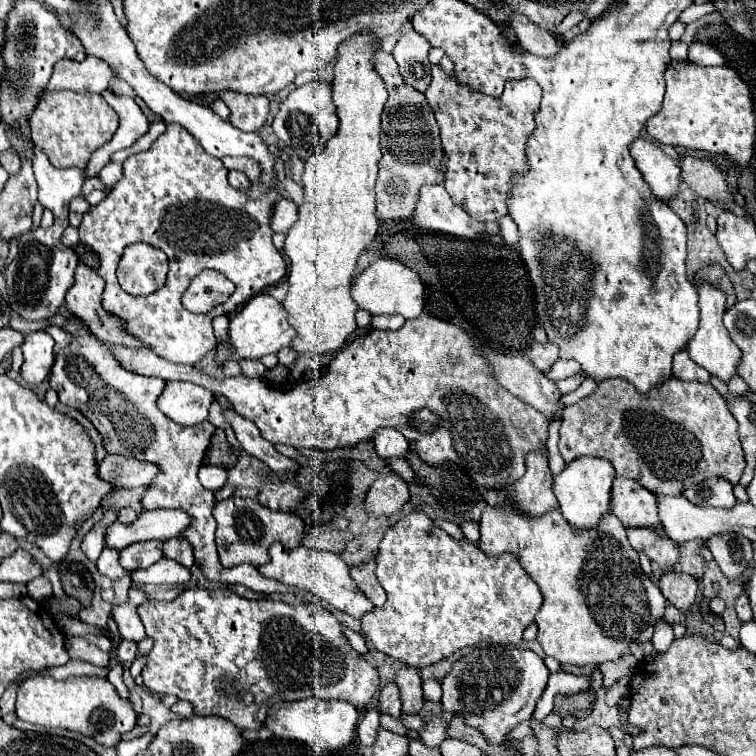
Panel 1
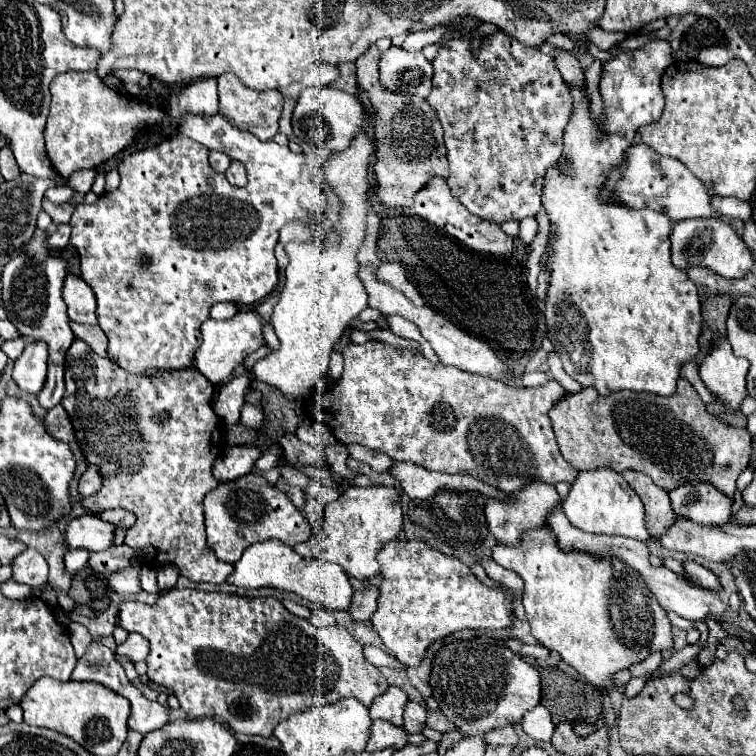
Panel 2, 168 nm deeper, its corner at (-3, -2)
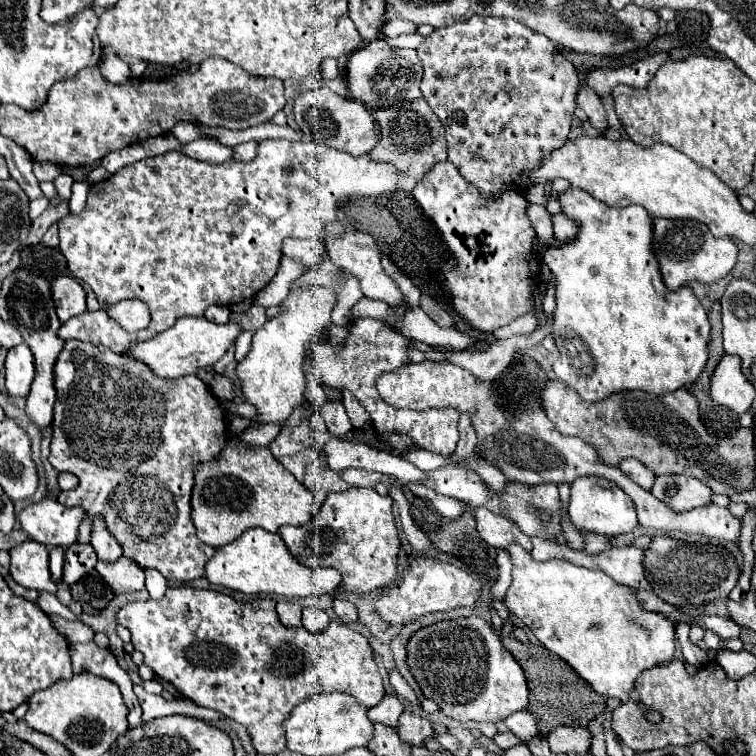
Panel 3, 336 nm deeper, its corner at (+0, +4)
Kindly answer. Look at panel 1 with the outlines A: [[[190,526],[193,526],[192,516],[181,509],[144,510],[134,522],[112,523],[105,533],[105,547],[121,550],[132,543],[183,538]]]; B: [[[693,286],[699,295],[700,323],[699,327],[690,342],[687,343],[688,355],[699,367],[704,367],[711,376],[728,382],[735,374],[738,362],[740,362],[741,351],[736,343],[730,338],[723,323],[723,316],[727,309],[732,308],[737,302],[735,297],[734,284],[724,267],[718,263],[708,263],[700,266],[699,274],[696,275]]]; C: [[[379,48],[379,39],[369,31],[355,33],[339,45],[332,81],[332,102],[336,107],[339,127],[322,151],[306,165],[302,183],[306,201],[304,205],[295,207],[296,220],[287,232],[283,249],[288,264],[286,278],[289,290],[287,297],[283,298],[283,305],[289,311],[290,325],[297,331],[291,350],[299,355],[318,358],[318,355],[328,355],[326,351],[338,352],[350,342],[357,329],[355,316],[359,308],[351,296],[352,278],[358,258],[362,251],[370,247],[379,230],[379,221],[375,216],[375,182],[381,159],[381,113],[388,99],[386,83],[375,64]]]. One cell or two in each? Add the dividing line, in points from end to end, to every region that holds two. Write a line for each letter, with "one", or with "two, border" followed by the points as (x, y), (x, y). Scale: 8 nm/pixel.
A: one
B: two, border (695, 281), (708, 280), (715, 284), (725, 294), (727, 308)
C: one

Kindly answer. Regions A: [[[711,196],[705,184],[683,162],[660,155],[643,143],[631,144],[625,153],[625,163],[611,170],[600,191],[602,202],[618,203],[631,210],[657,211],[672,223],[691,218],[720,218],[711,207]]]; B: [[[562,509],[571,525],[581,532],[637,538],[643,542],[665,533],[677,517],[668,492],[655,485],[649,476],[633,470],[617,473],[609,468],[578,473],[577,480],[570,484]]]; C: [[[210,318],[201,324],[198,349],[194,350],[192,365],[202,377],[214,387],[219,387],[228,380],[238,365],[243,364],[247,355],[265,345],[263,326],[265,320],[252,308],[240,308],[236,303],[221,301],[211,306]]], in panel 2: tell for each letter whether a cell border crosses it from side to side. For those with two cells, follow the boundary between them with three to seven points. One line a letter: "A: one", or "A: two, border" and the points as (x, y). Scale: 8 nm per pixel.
A: one
B: two, border (621, 473), (624, 480), (642, 502), (645, 511), (645, 526), (651, 538)
C: two, border (241, 308), (230, 318), (223, 320), (210, 318)

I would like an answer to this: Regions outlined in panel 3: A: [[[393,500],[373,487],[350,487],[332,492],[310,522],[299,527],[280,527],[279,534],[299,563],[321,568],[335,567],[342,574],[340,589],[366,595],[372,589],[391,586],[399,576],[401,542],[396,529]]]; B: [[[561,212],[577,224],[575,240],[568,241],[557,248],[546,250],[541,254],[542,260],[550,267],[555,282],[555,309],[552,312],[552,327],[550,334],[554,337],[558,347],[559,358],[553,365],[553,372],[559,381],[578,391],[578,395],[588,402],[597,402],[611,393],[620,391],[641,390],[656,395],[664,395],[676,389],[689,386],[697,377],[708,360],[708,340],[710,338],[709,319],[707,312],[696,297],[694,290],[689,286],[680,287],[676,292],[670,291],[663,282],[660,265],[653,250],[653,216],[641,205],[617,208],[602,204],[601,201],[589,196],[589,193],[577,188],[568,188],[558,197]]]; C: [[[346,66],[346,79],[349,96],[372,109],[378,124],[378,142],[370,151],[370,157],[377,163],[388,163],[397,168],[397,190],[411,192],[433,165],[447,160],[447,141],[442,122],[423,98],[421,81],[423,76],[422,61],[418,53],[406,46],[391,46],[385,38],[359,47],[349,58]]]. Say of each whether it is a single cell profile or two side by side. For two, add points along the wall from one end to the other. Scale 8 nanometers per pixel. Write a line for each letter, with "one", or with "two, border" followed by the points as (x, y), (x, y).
A: one
B: one
C: two, border (422, 98), (403, 101), (397, 105), (375, 106), (372, 109)

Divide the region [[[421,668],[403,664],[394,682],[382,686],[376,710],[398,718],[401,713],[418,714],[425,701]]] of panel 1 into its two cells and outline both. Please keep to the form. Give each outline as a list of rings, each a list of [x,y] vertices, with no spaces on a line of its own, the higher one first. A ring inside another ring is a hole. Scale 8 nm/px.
[[[403,664],[397,671],[396,686],[399,687],[400,700],[402,700],[402,713],[418,714],[425,701],[422,689],[421,668]]]
[[[396,682],[382,686],[379,691],[379,703],[375,709],[395,718],[401,715],[402,700],[400,700],[399,687],[396,686]]]

